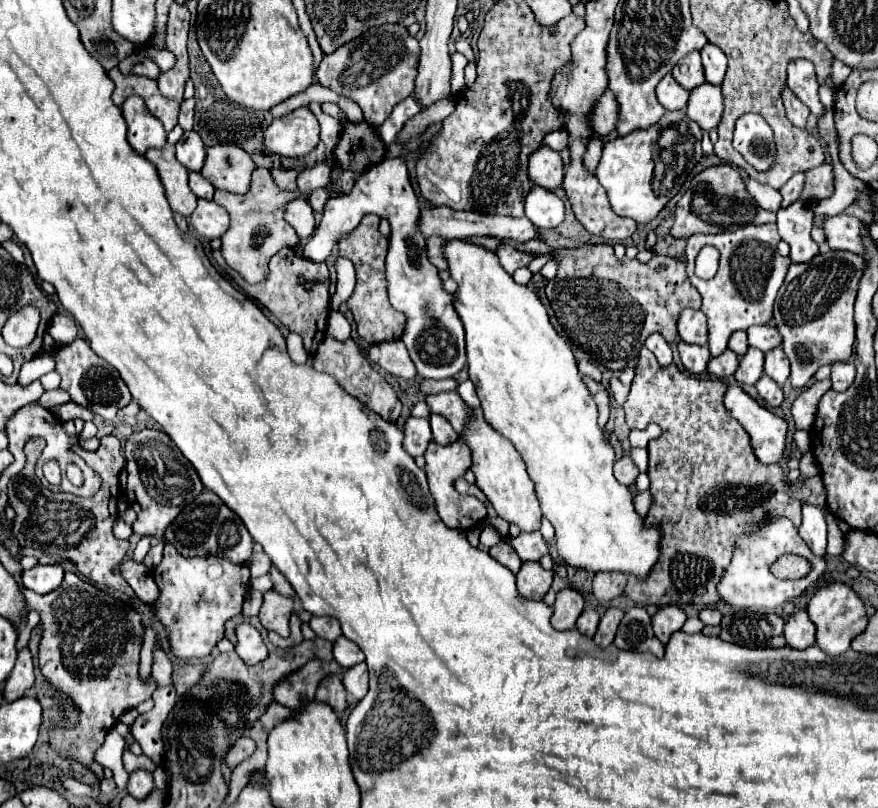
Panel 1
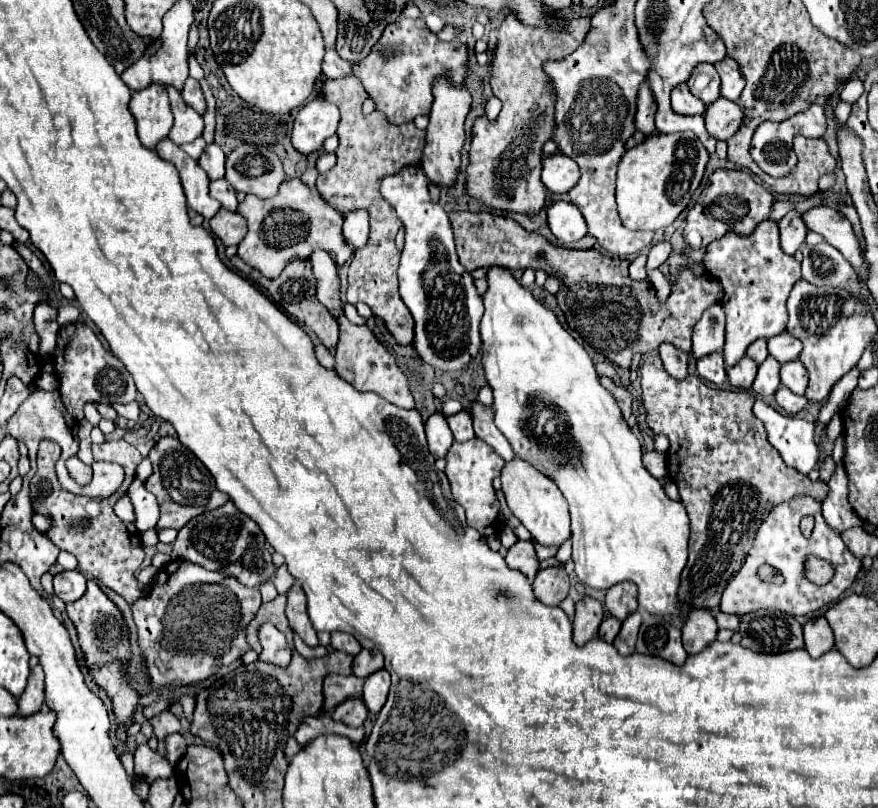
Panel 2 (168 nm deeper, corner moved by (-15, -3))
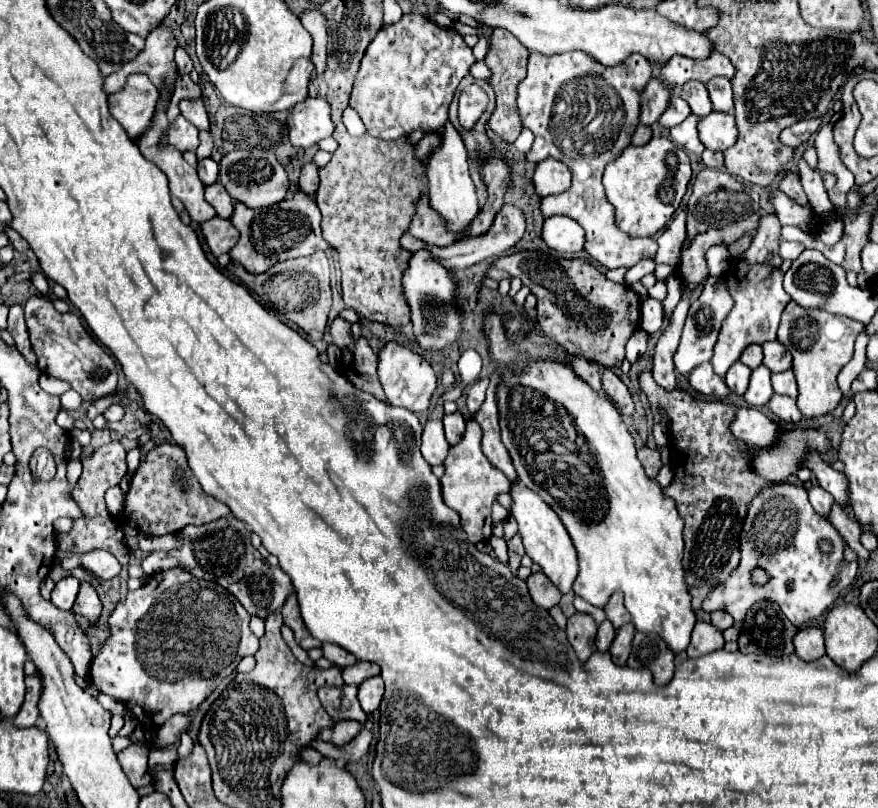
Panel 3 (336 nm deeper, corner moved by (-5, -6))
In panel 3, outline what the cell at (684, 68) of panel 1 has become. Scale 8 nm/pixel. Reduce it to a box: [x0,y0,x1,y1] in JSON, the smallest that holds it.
[681,80,713,118]

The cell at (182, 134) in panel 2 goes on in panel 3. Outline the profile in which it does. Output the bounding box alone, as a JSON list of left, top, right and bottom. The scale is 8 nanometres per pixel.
[169,116,199,152]

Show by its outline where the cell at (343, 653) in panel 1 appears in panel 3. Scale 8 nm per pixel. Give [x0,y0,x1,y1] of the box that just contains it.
[343,662,379,686]

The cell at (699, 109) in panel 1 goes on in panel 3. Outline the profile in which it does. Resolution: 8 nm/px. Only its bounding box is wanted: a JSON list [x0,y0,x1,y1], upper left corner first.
[699,112,737,152]

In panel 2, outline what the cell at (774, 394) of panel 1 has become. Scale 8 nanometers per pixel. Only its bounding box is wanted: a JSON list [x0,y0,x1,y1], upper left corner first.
[775,385,807,415]

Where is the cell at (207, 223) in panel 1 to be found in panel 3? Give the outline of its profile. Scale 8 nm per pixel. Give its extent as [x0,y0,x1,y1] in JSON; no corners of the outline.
[201,216,239,256]

